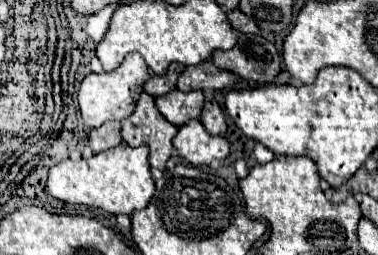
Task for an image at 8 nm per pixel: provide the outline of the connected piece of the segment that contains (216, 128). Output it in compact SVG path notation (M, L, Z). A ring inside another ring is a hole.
M206 92L206 106L202 108L200 122L208 134L226 134L226 114L216 102L214 92Z

